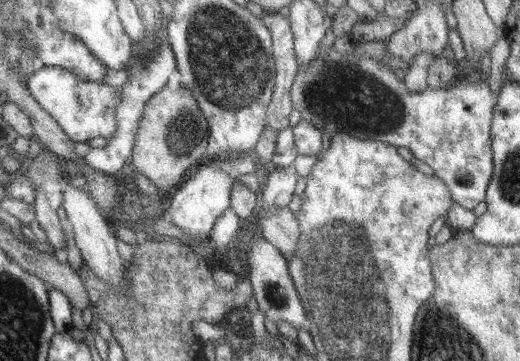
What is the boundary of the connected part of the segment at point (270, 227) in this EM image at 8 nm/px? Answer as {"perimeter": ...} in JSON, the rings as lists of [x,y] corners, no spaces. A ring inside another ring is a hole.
{"perimeter":[[[270,206],[261,213],[261,232],[263,237],[281,250],[287,260],[295,254],[300,244],[301,227],[297,214],[290,211],[288,206]]]}

